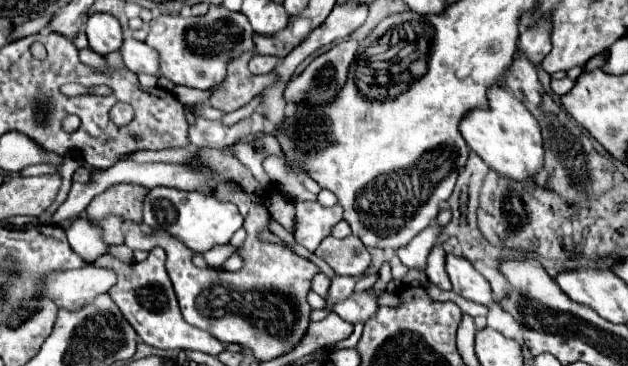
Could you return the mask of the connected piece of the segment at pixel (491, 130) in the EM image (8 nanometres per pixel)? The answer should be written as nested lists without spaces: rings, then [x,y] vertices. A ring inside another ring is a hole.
[[[500,84],[488,88],[486,108],[474,108],[462,118],[460,134],[466,144],[488,164],[488,168],[498,170],[498,174],[502,176],[526,180],[534,178],[542,168],[544,146],[538,124],[534,122],[534,116],[526,110],[526,106]]]

